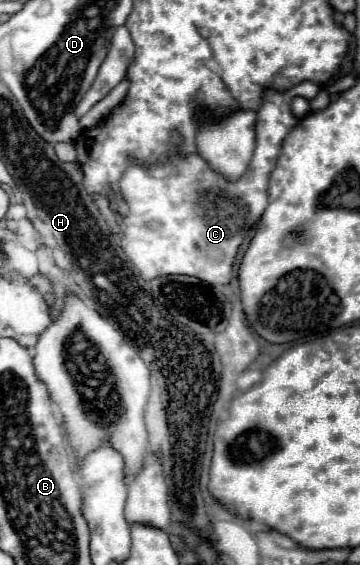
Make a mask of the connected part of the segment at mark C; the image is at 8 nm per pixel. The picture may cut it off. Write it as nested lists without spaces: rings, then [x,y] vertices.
[[[301,82],[295,88],[285,90],[283,94],[273,90],[267,90],[263,94],[263,104],[257,112],[257,146],[255,146],[249,170],[237,182],[229,182],[217,172],[213,172],[199,154],[187,156],[183,160],[173,158],[153,166],[131,164],[125,170],[119,188],[125,202],[129,204],[129,214],[121,222],[121,228],[123,228],[121,248],[137,266],[137,270],[141,272],[141,278],[153,280],[157,276],[185,274],[185,276],[201,278],[201,282],[209,282],[211,286],[229,284],[235,252],[243,240],[243,230],[247,230],[247,226],[253,226],[265,212],[269,174],[273,172],[273,166],[277,166],[277,158],[279,158],[279,150],[281,150],[281,142],[285,134],[297,124],[297,118],[291,114],[291,100],[295,96],[303,96],[311,100],[317,96],[317,92],[319,92],[319,86],[315,86],[313,82]]]

